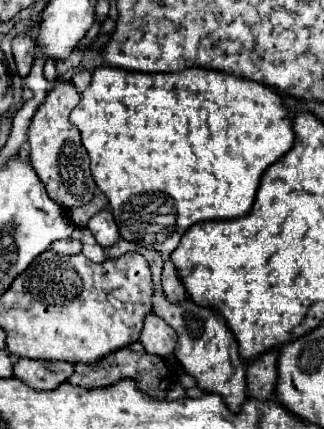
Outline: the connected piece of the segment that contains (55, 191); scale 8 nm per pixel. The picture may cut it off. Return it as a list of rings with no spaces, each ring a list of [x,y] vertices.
[[[58,80],[56,86],[48,92],[44,104],[32,118],[28,142],[30,142],[30,162],[44,182],[48,196],[62,208],[84,206],[96,194],[96,184],[90,174],[88,152],[80,142],[80,132],[70,122],[70,112],[78,104],[80,94],[70,82]]]

